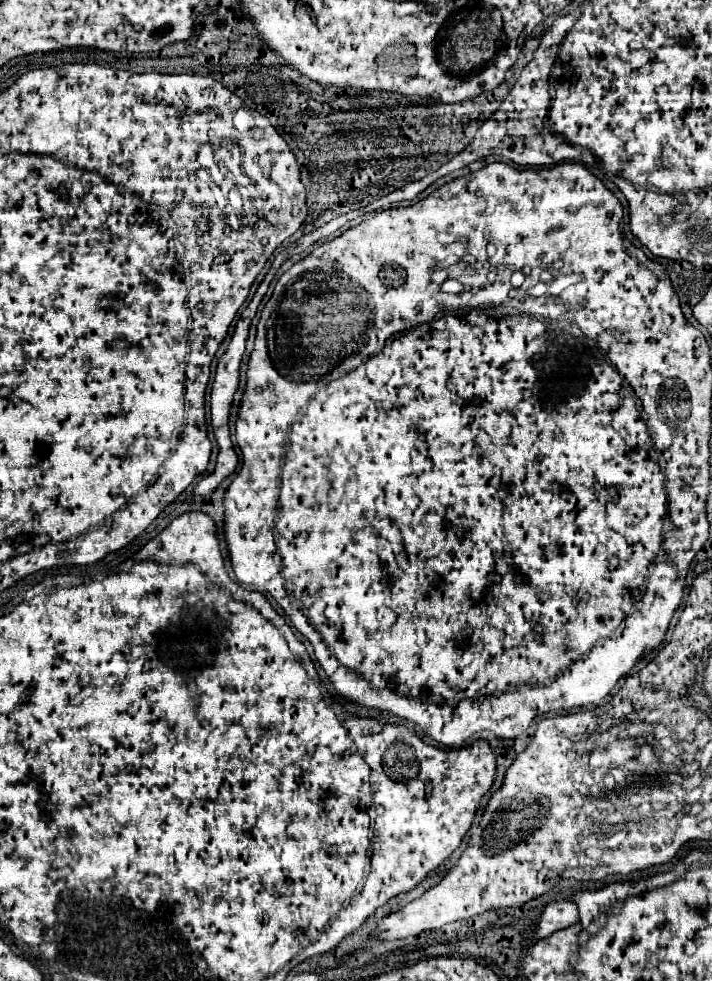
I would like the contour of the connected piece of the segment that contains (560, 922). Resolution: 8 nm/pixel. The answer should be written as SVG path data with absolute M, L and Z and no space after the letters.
M571 900L553 902L543 910L543 916L535 930L535 938L547 938L553 932L563 930L573 924L579 924L579 910L577 910L575 902L571 902Z

